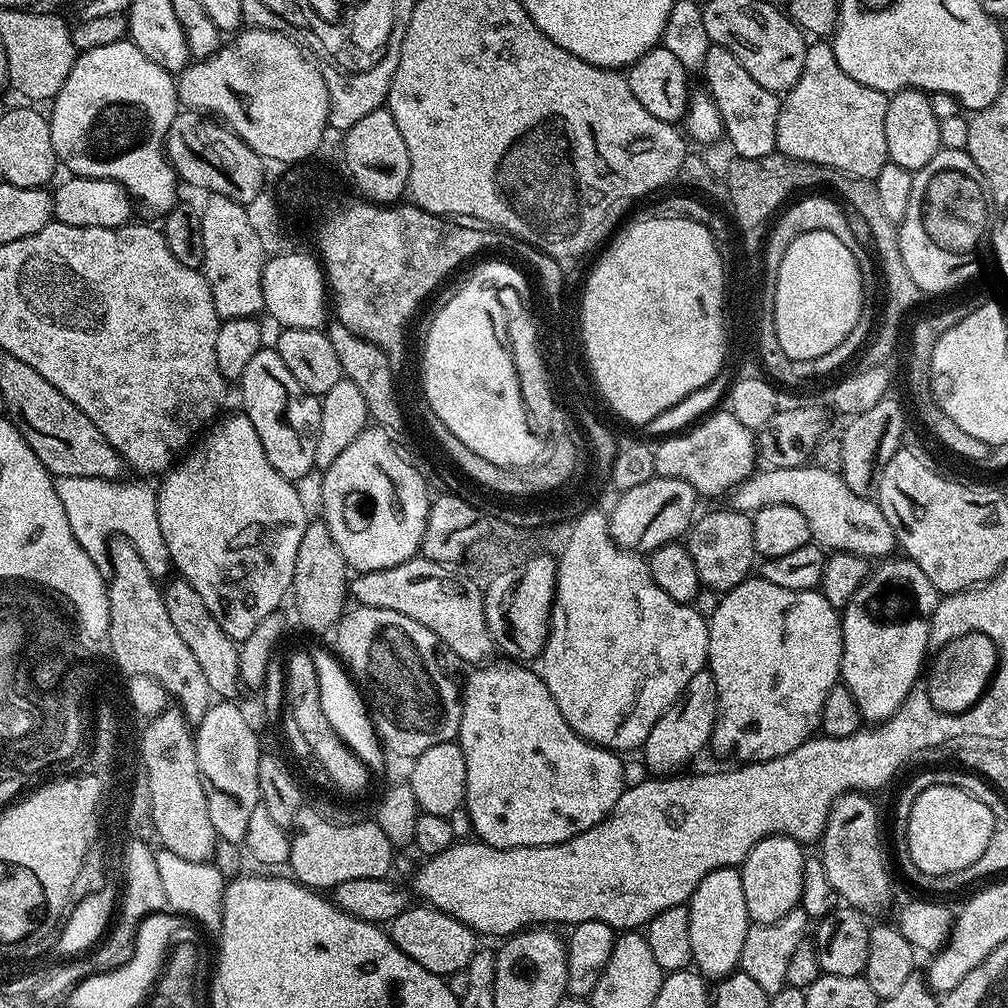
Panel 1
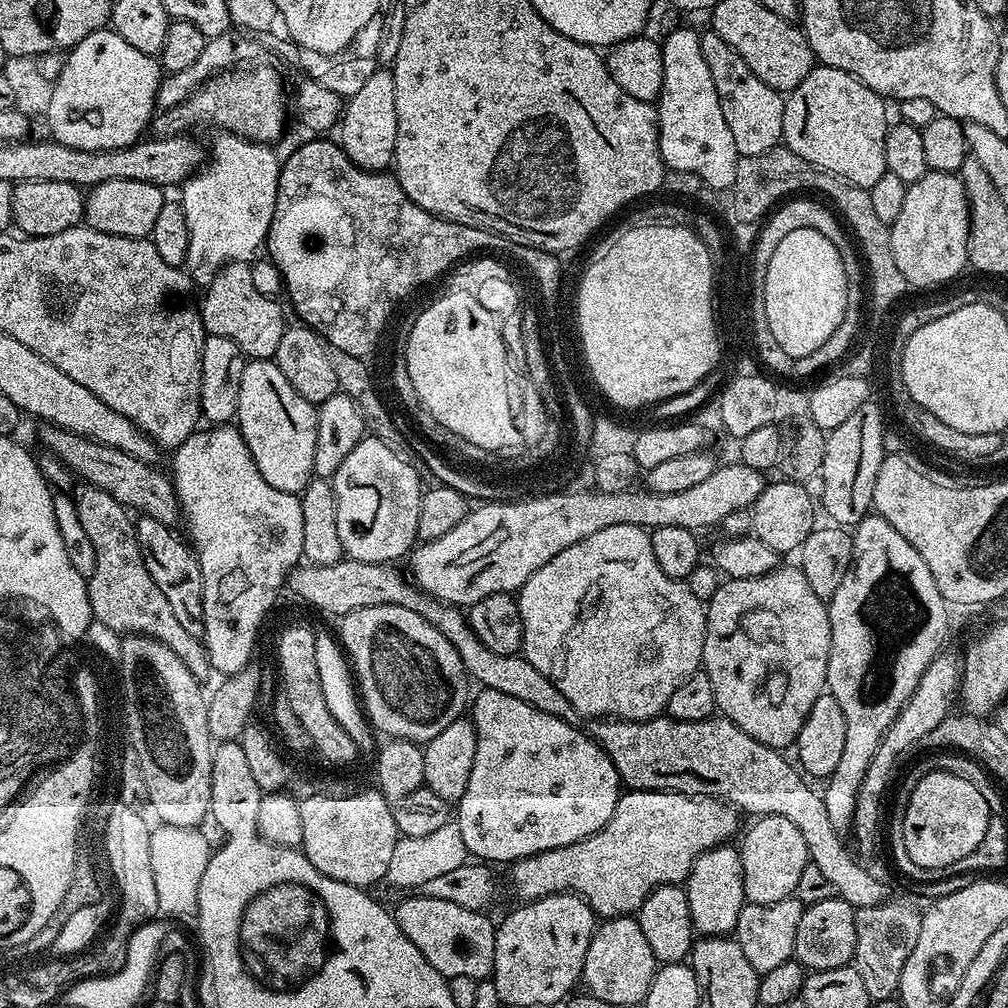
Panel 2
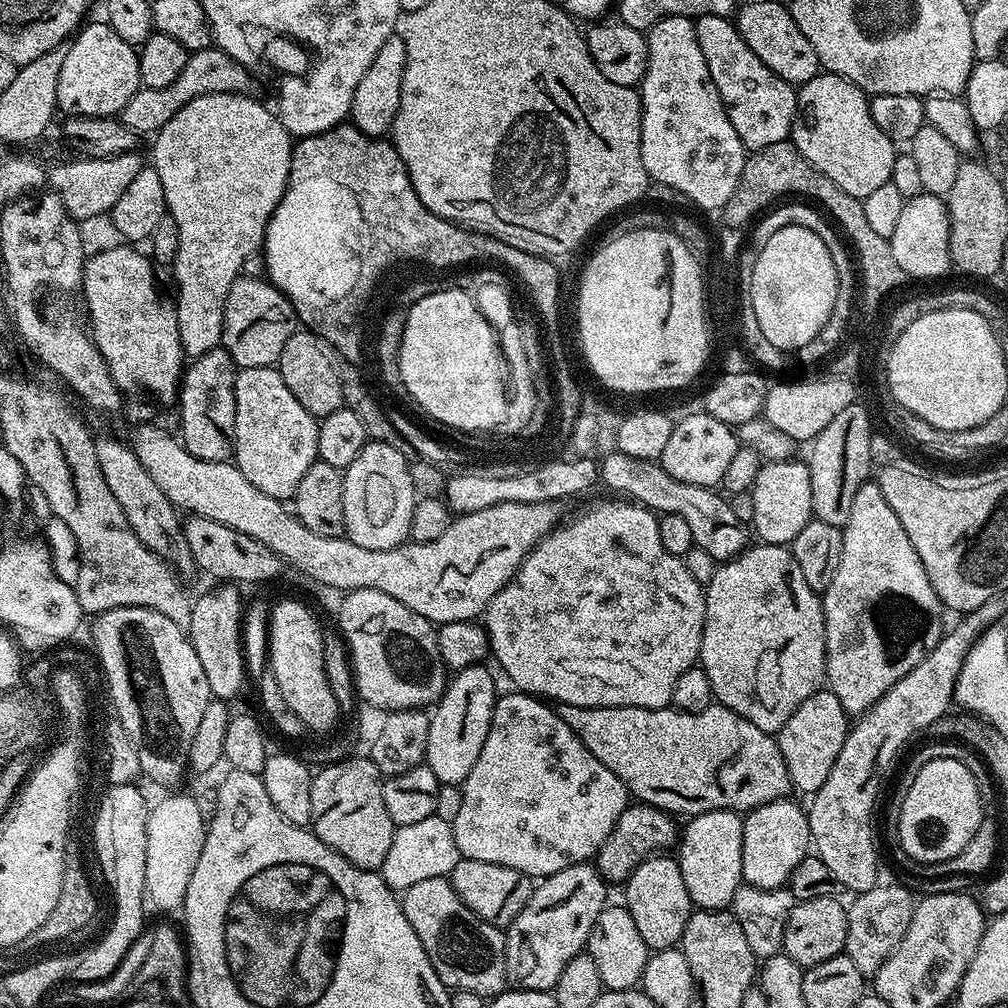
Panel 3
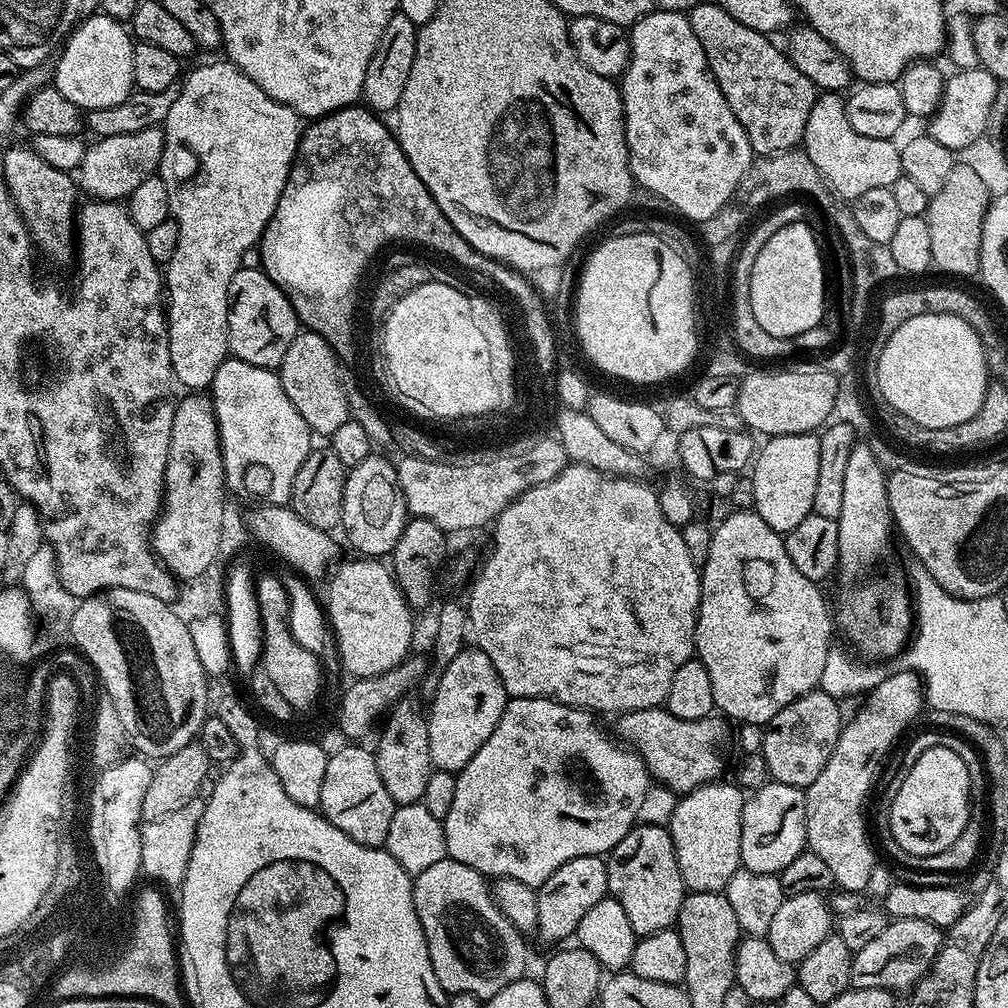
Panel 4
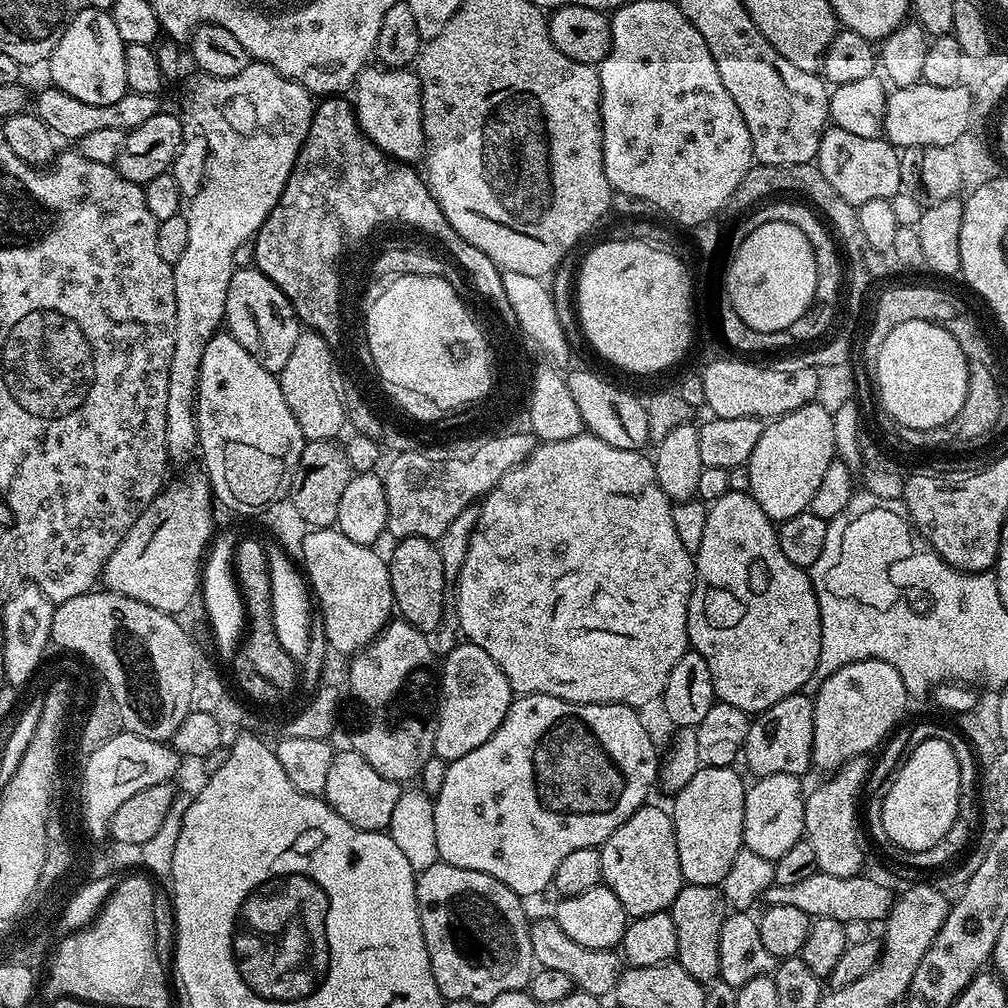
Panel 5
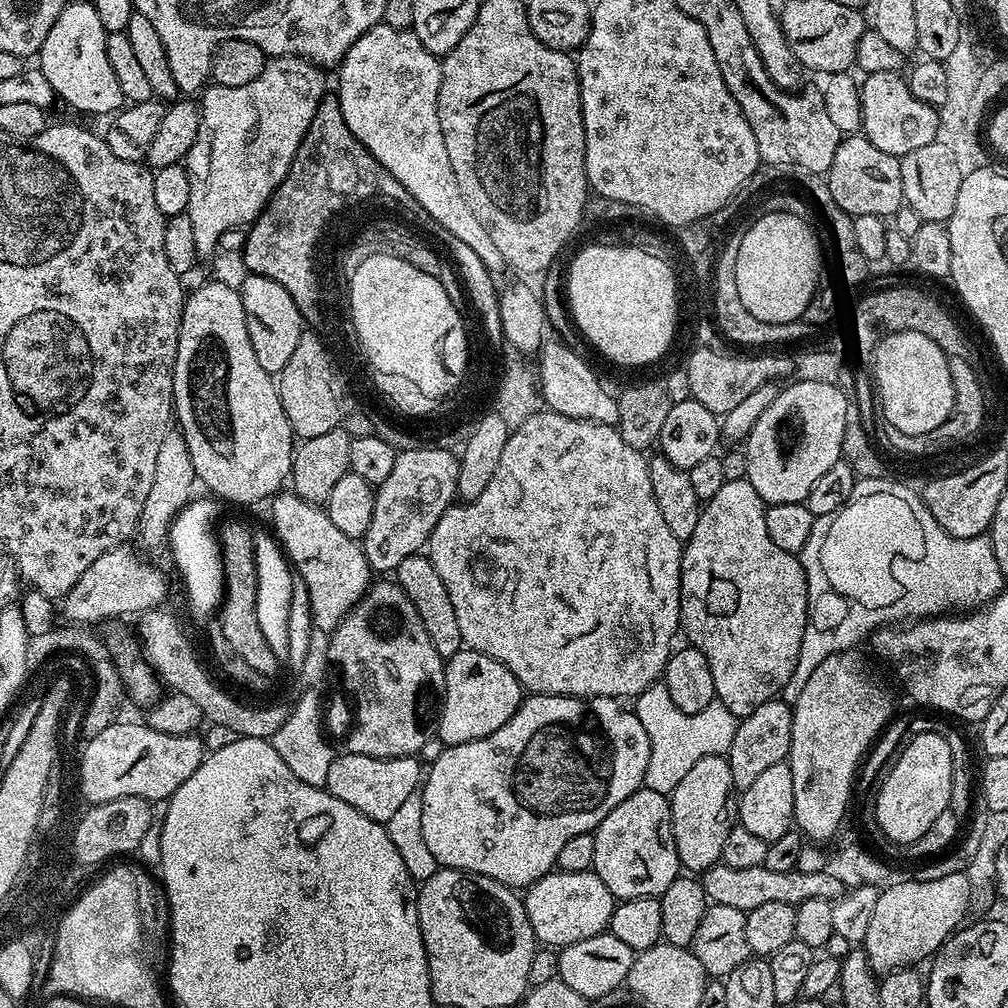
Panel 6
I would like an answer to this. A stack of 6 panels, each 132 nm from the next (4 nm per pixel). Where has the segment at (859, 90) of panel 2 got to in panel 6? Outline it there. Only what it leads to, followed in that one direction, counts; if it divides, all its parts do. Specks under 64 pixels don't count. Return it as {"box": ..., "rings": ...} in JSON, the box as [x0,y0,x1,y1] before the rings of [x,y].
{"box":[826,134,905,218],"rings":[[[848,134],[841,139],[826,179],[834,202],[850,217],[874,214],[892,218],[905,204],[899,159],[886,154],[886,150],[878,150],[863,134]]]}

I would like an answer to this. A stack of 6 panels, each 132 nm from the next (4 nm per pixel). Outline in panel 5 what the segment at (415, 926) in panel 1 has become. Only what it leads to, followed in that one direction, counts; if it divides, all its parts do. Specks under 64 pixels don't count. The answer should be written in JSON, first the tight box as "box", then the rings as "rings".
{"box":[416,862,534,1006],"rings":[[[439,862],[417,875],[416,901],[434,982],[445,1000],[469,1000],[477,1006],[486,1006],[498,994],[529,987],[534,971],[528,933],[530,916],[524,913],[525,901],[510,886],[498,882],[498,878],[490,878],[490,874]]]}

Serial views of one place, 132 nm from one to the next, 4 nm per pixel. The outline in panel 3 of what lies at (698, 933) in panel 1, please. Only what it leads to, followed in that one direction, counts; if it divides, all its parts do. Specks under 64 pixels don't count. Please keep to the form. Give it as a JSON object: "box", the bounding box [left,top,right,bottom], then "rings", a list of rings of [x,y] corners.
{"box":[678,808,742,909],"rings":[[[722,808],[691,817],[678,836],[678,859],[682,882],[690,890],[690,898],[697,909],[727,909],[734,894],[742,887],[742,830],[741,813]]]}

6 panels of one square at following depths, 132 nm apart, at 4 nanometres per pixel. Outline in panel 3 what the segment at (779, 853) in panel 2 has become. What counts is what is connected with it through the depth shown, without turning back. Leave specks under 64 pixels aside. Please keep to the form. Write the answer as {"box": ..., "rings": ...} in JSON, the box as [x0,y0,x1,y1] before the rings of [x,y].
{"box":[742,798,812,888],"rings":[[[792,798],[766,802],[743,817],[742,874],[743,883],[755,888],[782,888],[787,885],[794,866],[809,855],[812,835],[808,829],[808,813]]]}

